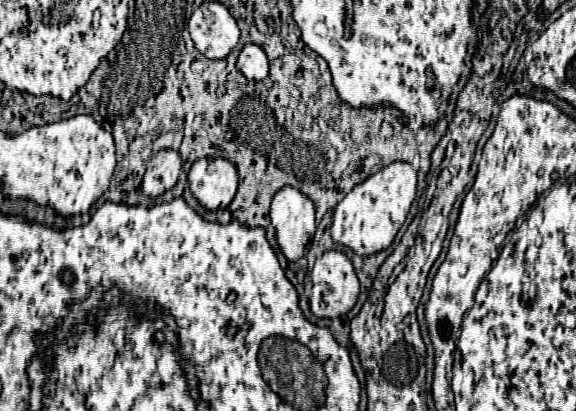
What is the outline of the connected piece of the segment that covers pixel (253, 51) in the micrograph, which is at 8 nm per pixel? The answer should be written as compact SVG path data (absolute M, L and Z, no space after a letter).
M249 43L241 49L239 59L237 59L237 67L249 81L261 81L269 75L267 55L259 45L253 45L253 43Z

